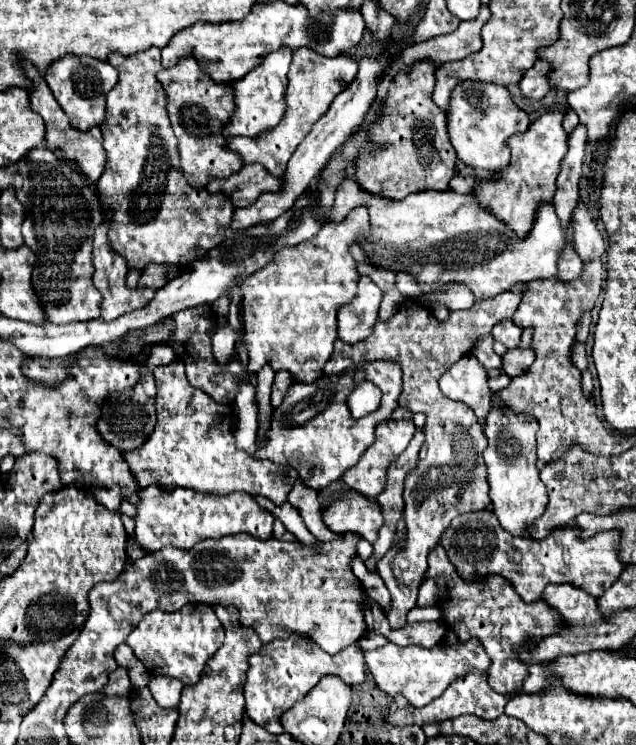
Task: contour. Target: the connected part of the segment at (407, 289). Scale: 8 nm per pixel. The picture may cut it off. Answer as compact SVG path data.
M397 272L397 290L399 290L403 296L417 296L417 294L419 294L419 284L417 284L415 276Z

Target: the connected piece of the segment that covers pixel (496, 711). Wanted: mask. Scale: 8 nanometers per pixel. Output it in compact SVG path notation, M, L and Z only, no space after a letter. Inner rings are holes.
M471 670L465 674L465 678L455 680L439 698L435 698L435 702L431 702L423 708L395 708L395 710L393 708L395 706L391 706L391 710L385 714L385 720L389 724L419 724L419 726L423 726L423 724L455 718L461 714L475 714L475 716L485 718L485 720L495 720L499 714L503 714L505 694L499 694L489 686L485 672Z

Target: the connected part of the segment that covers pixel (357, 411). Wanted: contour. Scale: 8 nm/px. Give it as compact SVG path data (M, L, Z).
M363 382L363 384L359 384L359 386L351 392L351 396L349 396L349 400L347 400L347 406L349 406L349 410L351 410L351 416L363 418L363 416L367 416L369 412L377 410L377 408L379 408L379 402L381 402L381 392L379 392L379 388L377 388L375 384L371 384L371 382Z

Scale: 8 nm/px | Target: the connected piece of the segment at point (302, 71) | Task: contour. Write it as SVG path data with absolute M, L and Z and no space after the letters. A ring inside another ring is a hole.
M297 48L293 54L291 70L289 70L289 84L287 84L287 116L283 116L281 124L271 128L271 132L263 132L263 136L251 138L241 138L235 136L235 140L227 140L227 150L235 152L241 156L245 164L259 162L271 172L271 176L283 176L287 160L295 152L295 148L303 142L303 136L311 130L315 120L327 112L329 104L333 98L343 90L341 80L353 82L357 76L357 62L349 56L335 56L335 58L325 58L315 54L311 48Z

